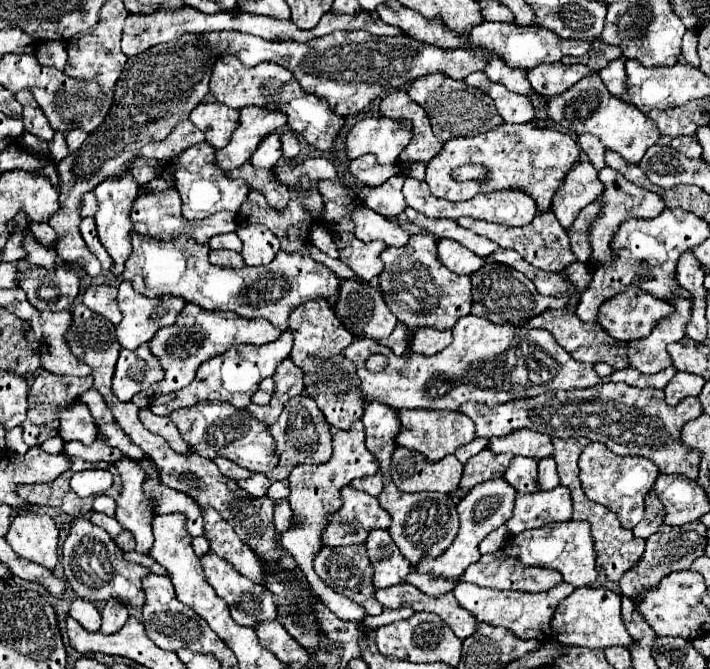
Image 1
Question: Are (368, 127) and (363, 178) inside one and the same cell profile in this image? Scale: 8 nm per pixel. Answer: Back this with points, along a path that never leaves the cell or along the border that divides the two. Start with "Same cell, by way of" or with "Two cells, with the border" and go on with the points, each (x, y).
Two cells, with the border (351, 161), (355, 158), (359, 158), (359, 156), (372, 154), (377, 159), (377, 162), (379, 164), (396, 165)

